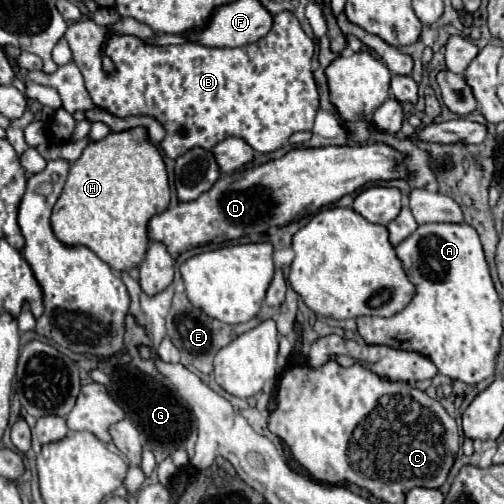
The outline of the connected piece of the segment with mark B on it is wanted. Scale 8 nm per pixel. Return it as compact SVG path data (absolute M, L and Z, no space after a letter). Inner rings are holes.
M293 12L273 14L273 28L267 36L253 44L239 48L207 48L201 44L185 42L179 46L147 46L135 36L113 36L107 40L107 56L113 60L115 70L109 74L101 64L101 44L105 40L107 28L97 26L93 20L81 20L67 28L65 38L73 52L73 62L85 78L85 86L97 108L109 110L109 114L119 118L129 116L151 116L163 124L167 136L161 148L167 158L179 158L189 148L211 150L225 138L241 138L257 152L273 152L283 146L283 142L299 132L311 130L319 108L319 96L315 90L315 80L311 72L311 60L315 54L315 42L303 32L299 20ZM185 128L185 134L179 130Z

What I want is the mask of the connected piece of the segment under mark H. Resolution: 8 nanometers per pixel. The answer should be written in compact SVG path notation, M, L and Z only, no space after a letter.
M133 128L121 134L109 134L99 142L89 142L77 162L71 164L65 188L53 208L51 228L65 246L87 246L115 272L137 268L147 252L149 234L147 222L151 216L165 212L169 206L171 189L165 162L159 150L147 140L145 128Z

